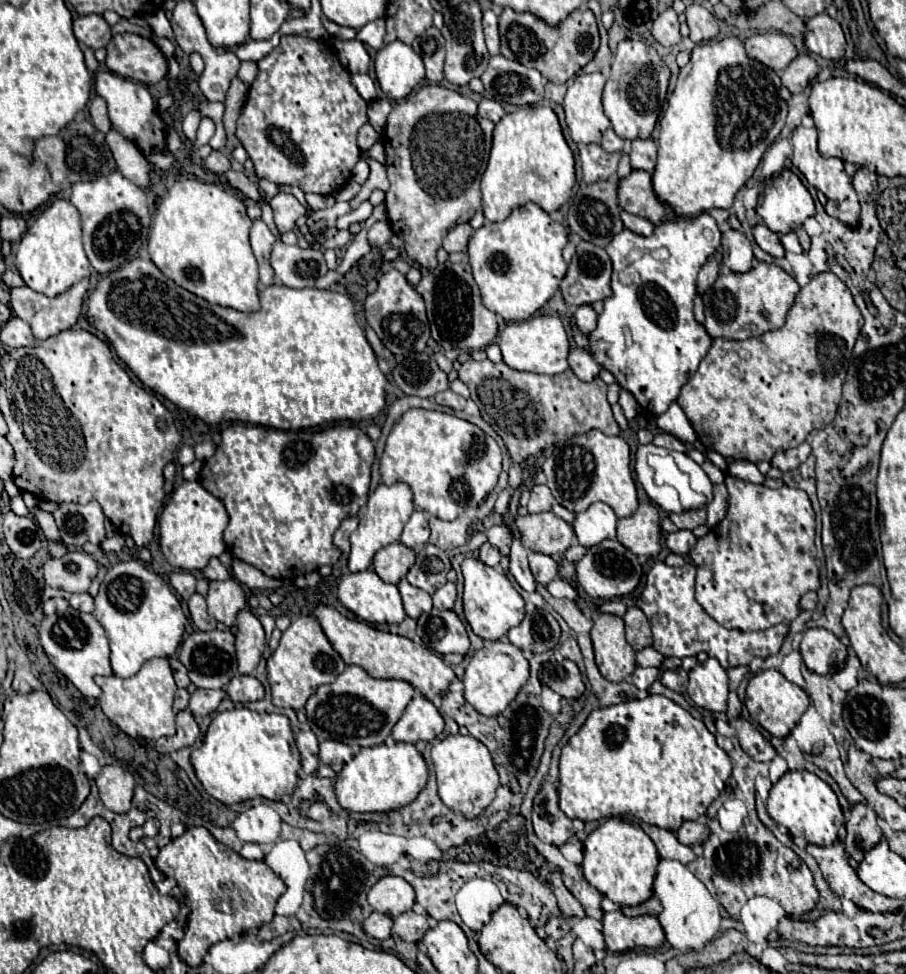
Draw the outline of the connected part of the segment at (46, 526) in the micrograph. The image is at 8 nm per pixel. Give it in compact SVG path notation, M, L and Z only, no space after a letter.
M34 507L34 515L36 515L38 525L42 527L46 539L48 539L48 541L58 541L58 539L60 539L60 533L58 533L58 527L56 527L56 523L54 523L52 513L48 513L48 511L40 509L40 507Z

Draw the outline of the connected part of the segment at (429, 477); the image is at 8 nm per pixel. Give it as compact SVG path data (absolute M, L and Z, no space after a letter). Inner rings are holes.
M426 409L406 411L396 421L380 459L380 473L386 485L396 481L408 483L416 507L446 521L456 519L468 509L476 509L494 491L500 471L502 451L490 435L466 419ZM456 485L458 501L452 495Z

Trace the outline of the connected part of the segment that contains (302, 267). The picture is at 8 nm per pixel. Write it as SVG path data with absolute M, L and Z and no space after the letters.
M276 241L272 247L270 265L276 279L294 289L314 287L316 279L328 271L322 251L300 249L298 245L286 245L282 241Z

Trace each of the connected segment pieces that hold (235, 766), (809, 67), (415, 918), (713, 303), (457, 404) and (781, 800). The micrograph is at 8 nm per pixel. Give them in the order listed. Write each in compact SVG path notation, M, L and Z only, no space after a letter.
M246 707L218 713L206 731L202 747L192 751L190 761L202 787L224 805L254 799L254 795L290 803L300 769L300 753L288 717L256 713Z
M798 55L780 75L782 85L790 91L790 93L800 93L804 91L818 73L818 63L810 57L810 55Z
M404 911L402 915L393 919L392 934L410 943L418 943L428 929L430 929L428 919L414 911Z
M754 261L752 269L746 273L722 273L716 283L704 293L704 311L706 331L718 339L748 339L748 337L760 337L766 331L778 329L786 321L786 313L794 303L796 293L800 291L800 285L796 279L786 273L778 265L770 265L764 261Z
M446 389L442 393L436 393L434 399L436 399L436 403L446 405L446 407L452 407L452 409L464 409L464 405L466 405L466 399L460 397L460 395L456 395L452 389Z
M788 771L782 775L780 781L770 789L766 809L776 823L790 831L790 835L798 835L812 845L832 845L838 839L838 829L844 825L844 815L836 793L828 783L810 771Z

